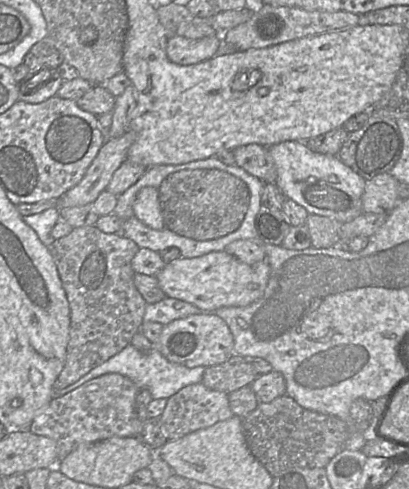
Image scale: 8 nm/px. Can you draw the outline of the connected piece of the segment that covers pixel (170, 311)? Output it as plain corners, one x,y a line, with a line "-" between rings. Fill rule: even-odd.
166,297
157,303
153,303
153,304
147,303
147,306
145,308
145,313
143,316
143,324
146,324
148,322
157,322
165,326
174,320
185,318
189,315
201,314
201,313
210,313
210,312
204,312
199,308
197,308
196,306
194,306
193,304
190,304
188,302
175,299
172,297

